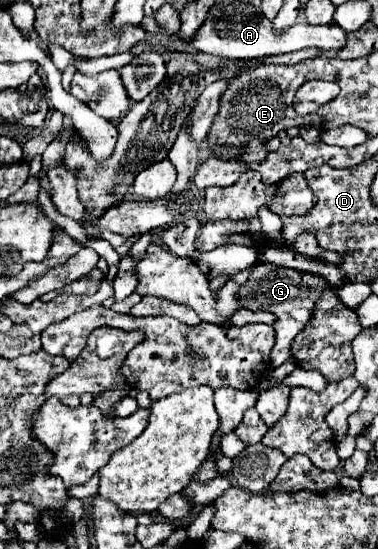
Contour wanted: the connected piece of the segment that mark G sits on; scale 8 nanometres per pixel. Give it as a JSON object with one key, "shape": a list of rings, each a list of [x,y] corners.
{"shape":[[[257,262],[255,270],[247,278],[247,282],[239,288],[239,302],[243,302],[243,308],[267,310],[267,312],[275,314],[275,326],[273,328],[277,332],[277,342],[275,342],[273,352],[271,352],[271,364],[275,368],[291,358],[289,346],[291,346],[293,338],[301,332],[301,328],[307,324],[307,320],[311,318],[313,306],[317,302],[317,294],[323,292],[325,288],[329,288],[329,284],[315,274],[297,272],[297,270],[281,268],[281,266],[267,264],[267,262]]]}

